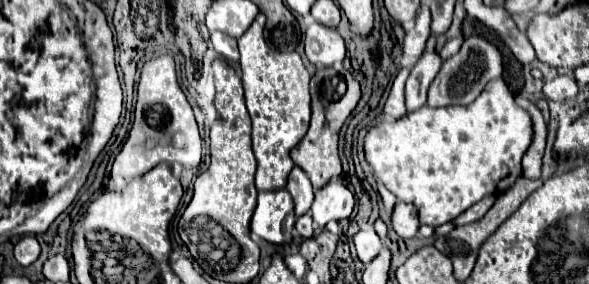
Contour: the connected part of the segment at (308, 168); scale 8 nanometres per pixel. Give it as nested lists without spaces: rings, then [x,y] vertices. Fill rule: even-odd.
[[[318,66],[316,74],[310,80],[310,96],[312,96],[310,130],[302,138],[302,142],[290,152],[290,156],[294,164],[308,174],[312,186],[318,190],[330,178],[342,174],[342,162],[338,156],[338,132],[360,100],[360,84],[352,76],[352,72],[346,70],[344,66],[330,66],[330,68]]]

